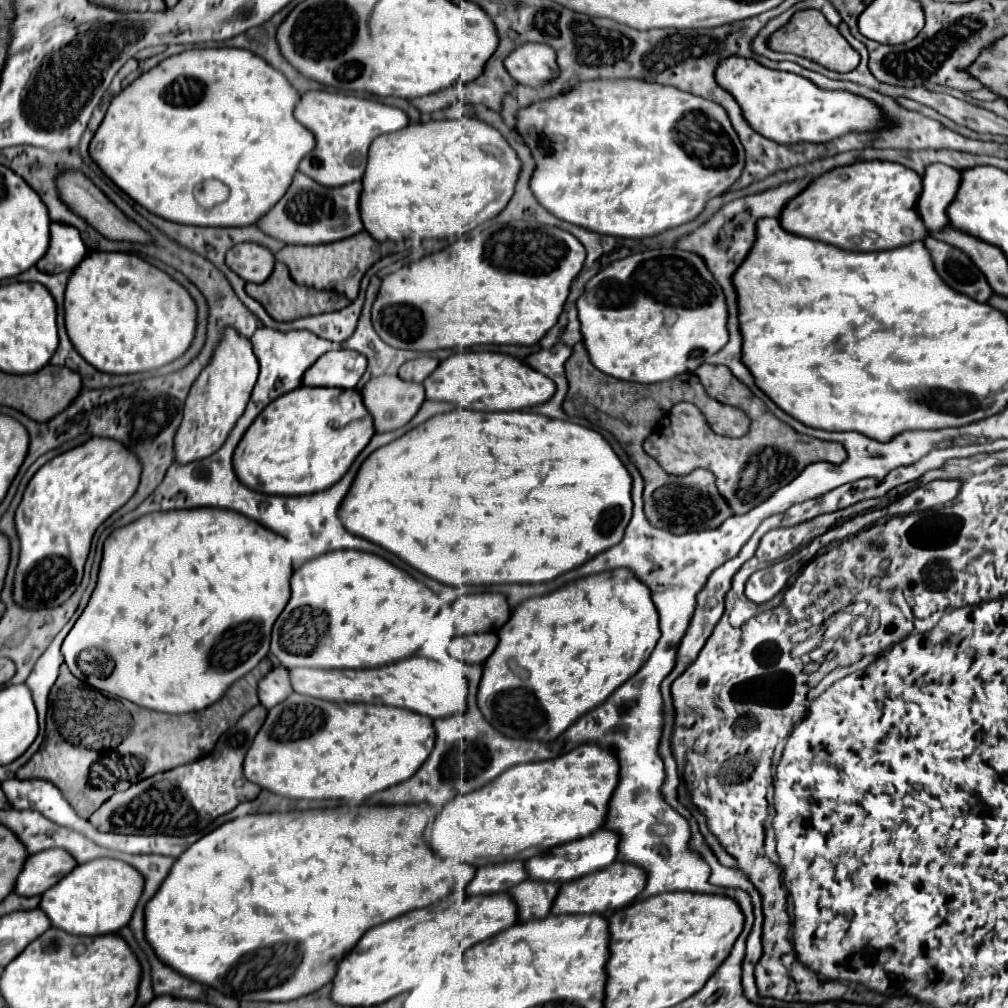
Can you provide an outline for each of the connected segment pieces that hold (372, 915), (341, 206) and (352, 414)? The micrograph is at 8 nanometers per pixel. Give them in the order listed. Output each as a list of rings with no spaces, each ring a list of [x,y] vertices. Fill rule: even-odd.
[[[405,804],[405,806],[339,806],[325,810],[293,810],[293,812],[273,812],[273,814],[247,814],[235,820],[229,820],[197,840],[189,846],[173,864],[173,870],[157,890],[157,894],[147,902],[145,908],[145,936],[153,946],[155,954],[161,962],[169,964],[183,976],[209,984],[223,992],[225,996],[237,1000],[265,1000],[265,1002],[289,1002],[301,996],[307,996],[327,982],[333,980],[337,972],[337,964],[343,956],[361,940],[361,936],[383,922],[389,922],[409,910],[417,910],[429,906],[453,892],[453,886],[461,880],[463,888],[475,876],[475,866],[461,864],[457,860],[437,856],[423,838],[429,816],[433,814],[433,806],[421,804]]]
[[[295,172],[285,196],[261,220],[257,220],[257,228],[285,244],[327,244],[343,240],[363,230],[359,218],[359,196],[361,182],[345,184],[341,188],[325,188],[309,176]]]
[[[299,386],[289,394],[273,400],[247,428],[245,436],[235,448],[233,468],[237,478],[251,490],[261,494],[277,494],[277,496],[299,496],[313,494],[325,488],[331,488],[341,476],[349,470],[357,454],[369,444],[375,434],[373,420],[365,410],[361,394],[357,390],[343,388],[309,388]]]

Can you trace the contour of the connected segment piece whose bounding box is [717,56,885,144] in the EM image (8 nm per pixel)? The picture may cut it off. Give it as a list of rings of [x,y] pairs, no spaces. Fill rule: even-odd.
[[[735,56],[723,60],[717,68],[717,82],[735,94],[745,120],[755,132],[783,144],[827,142],[847,132],[875,132],[885,126],[881,110],[871,100],[849,92],[821,90],[797,74],[769,70],[755,60]]]

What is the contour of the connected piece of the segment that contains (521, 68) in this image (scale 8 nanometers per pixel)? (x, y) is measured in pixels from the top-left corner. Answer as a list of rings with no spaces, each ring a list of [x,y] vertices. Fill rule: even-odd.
[[[521,44],[503,60],[513,80],[527,86],[543,86],[559,76],[555,52],[547,44]]]

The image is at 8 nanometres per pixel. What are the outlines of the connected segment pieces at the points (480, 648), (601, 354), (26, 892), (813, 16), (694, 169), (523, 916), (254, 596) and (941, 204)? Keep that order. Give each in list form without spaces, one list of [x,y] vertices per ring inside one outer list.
[[[493,632],[457,636],[457,638],[453,638],[453,642],[449,646],[449,654],[467,664],[483,664],[497,648],[497,642],[499,642],[499,638]]]
[[[657,248],[657,250],[645,250],[633,256],[627,256],[625,260],[617,260],[613,264],[609,264],[609,268],[603,268],[597,276],[593,276],[589,280],[589,284],[585,284],[585,292],[583,296],[577,300],[577,312],[579,312],[579,320],[581,320],[581,334],[583,334],[583,344],[585,350],[589,354],[591,364],[613,376],[619,380],[629,382],[639,382],[644,384],[663,382],[663,380],[671,380],[683,373],[694,373],[705,360],[707,356],[713,356],[717,350],[721,350],[727,340],[729,340],[729,332],[727,332],[727,306],[725,306],[725,296],[719,288],[719,284],[715,282],[713,274],[709,272],[707,264],[703,262],[701,256],[693,254],[693,252],[685,252],[685,250],[677,250],[677,248]]]
[[[51,848],[27,858],[23,872],[17,878],[15,892],[21,896],[37,896],[67,876],[77,862],[63,848]]]
[[[817,10],[795,12],[785,26],[781,26],[779,30],[775,30],[769,36],[767,46],[775,52],[791,52],[791,54],[809,58],[809,60],[825,66],[827,70],[835,70],[835,72],[849,72],[853,68],[857,68],[857,64],[859,64],[859,54],[847,44],[847,40],[839,34],[839,30],[835,26],[831,26],[825,20],[825,16]]]
[[[585,80],[585,84],[577,84],[577,88],[571,88],[569,92],[519,108],[515,120],[517,120],[515,130],[517,134],[523,136],[535,160],[535,170],[531,176],[531,192],[537,198],[537,202],[543,208],[547,208],[553,216],[565,222],[577,224],[581,228],[589,228],[593,232],[609,234],[609,236],[647,238],[647,236],[657,236],[679,224],[685,224],[687,220],[693,220],[699,212],[703,212],[703,206],[709,198],[729,190],[729,186],[741,176],[741,170],[745,164],[743,146],[739,142],[739,136],[733,132],[727,112],[719,104],[713,104],[711,100],[705,100],[705,98],[697,98],[695,94],[689,94],[689,92],[681,92],[675,86],[661,86],[653,82],[641,82],[641,80]]]
[[[525,880],[509,890],[519,908],[519,922],[545,918],[551,912],[553,900],[561,884],[541,884],[537,880]]]
[[[223,508],[155,512],[155,514],[145,514],[143,518],[137,518],[135,522],[113,530],[103,546],[99,580],[89,598],[89,604],[85,606],[83,614],[77,618],[75,626],[71,628],[71,632],[67,634],[67,638],[61,644],[65,664],[69,666],[73,676],[91,684],[93,688],[111,692],[119,698],[127,698],[149,710],[169,712],[169,714],[185,714],[185,712],[203,710],[203,708],[211,706],[227,692],[227,688],[235,680],[239,680],[241,676],[251,672],[259,664],[259,660],[267,656],[271,628],[291,598],[289,580],[293,574],[292,546],[293,544],[289,540],[285,540],[283,536],[271,532],[269,528],[265,528],[261,524],[255,524],[255,520],[249,520],[249,518],[241,516],[239,512],[223,510]]]
[[[929,164],[923,174],[923,192],[919,198],[919,214],[927,230],[941,230],[949,224],[947,206],[953,202],[961,174],[947,164]]]

